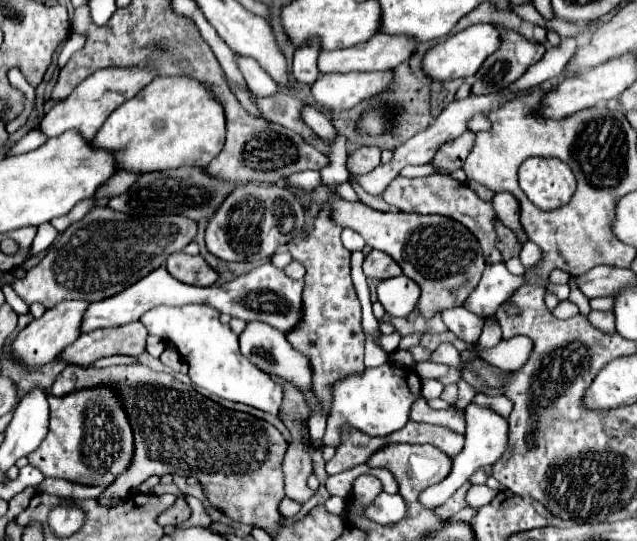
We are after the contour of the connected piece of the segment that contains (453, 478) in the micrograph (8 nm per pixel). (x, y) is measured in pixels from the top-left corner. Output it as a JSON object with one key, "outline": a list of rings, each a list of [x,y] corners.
{"outline":[[[469,403],[465,407],[465,423],[467,423],[467,429],[465,429],[465,445],[463,445],[463,451],[459,451],[459,455],[453,459],[453,471],[449,473],[447,479],[443,479],[443,483],[425,489],[421,493],[421,497],[419,497],[419,501],[425,507],[429,507],[429,509],[435,509],[435,507],[443,505],[465,481],[469,481],[469,477],[477,469],[495,465],[495,461],[499,461],[503,457],[503,451],[507,451],[509,423],[507,423],[505,417],[501,417],[499,413],[495,413],[489,407],[481,407],[477,403]]]}

